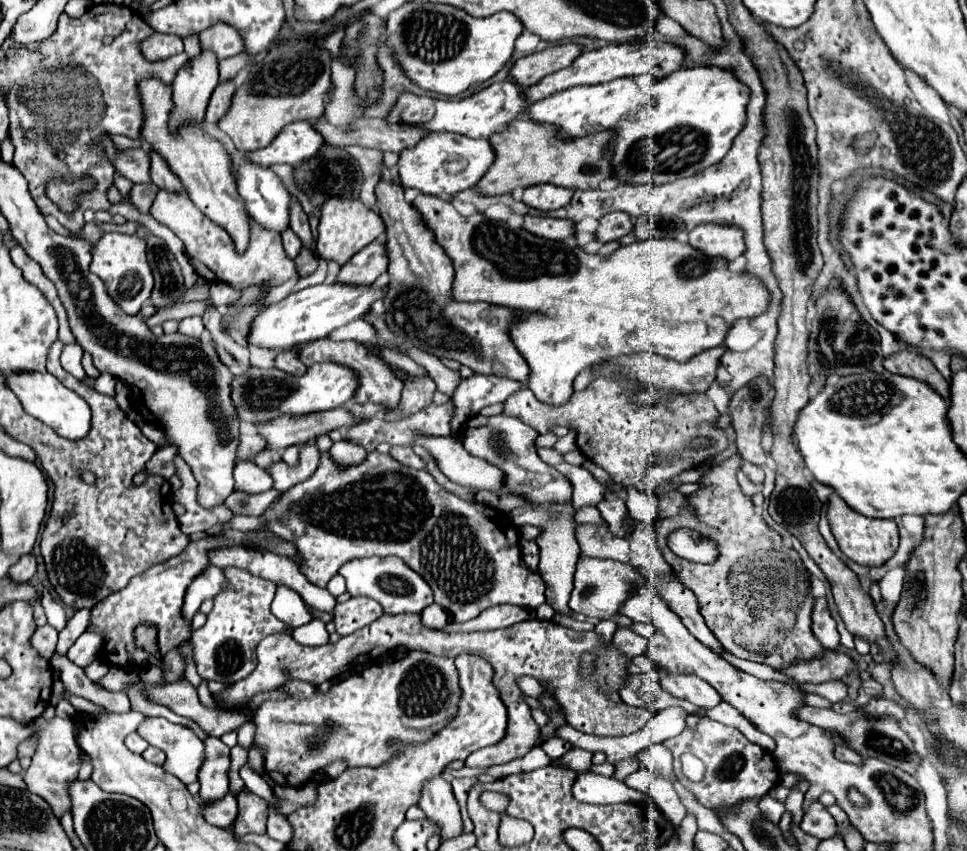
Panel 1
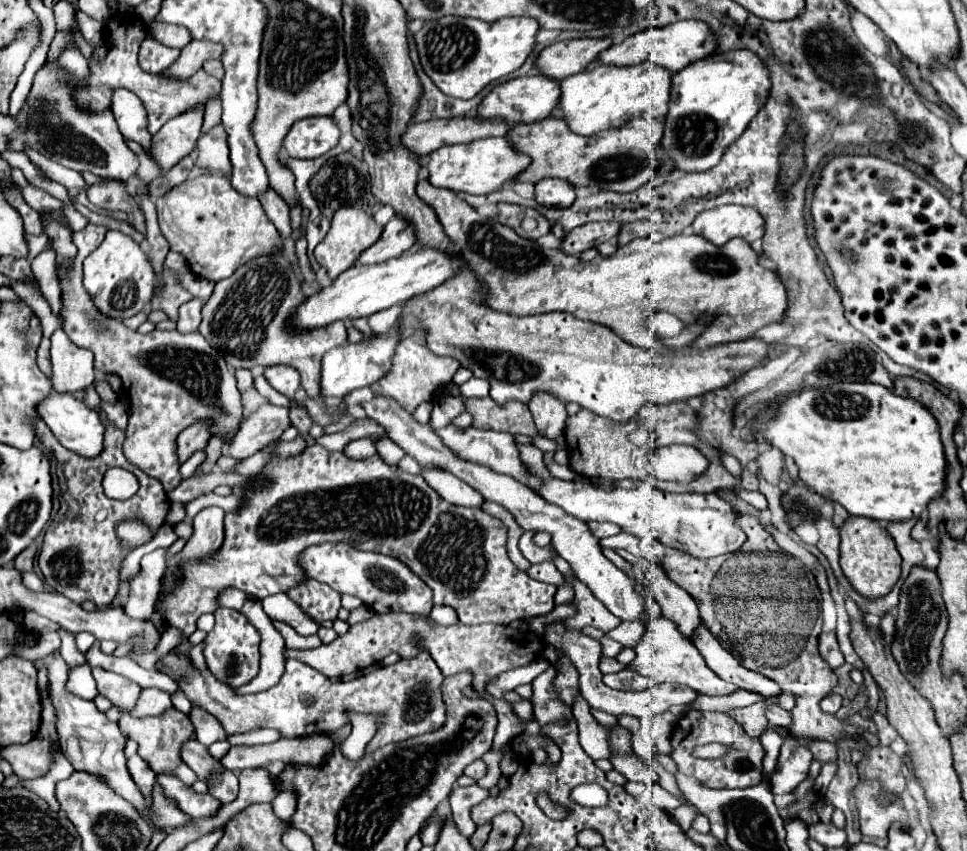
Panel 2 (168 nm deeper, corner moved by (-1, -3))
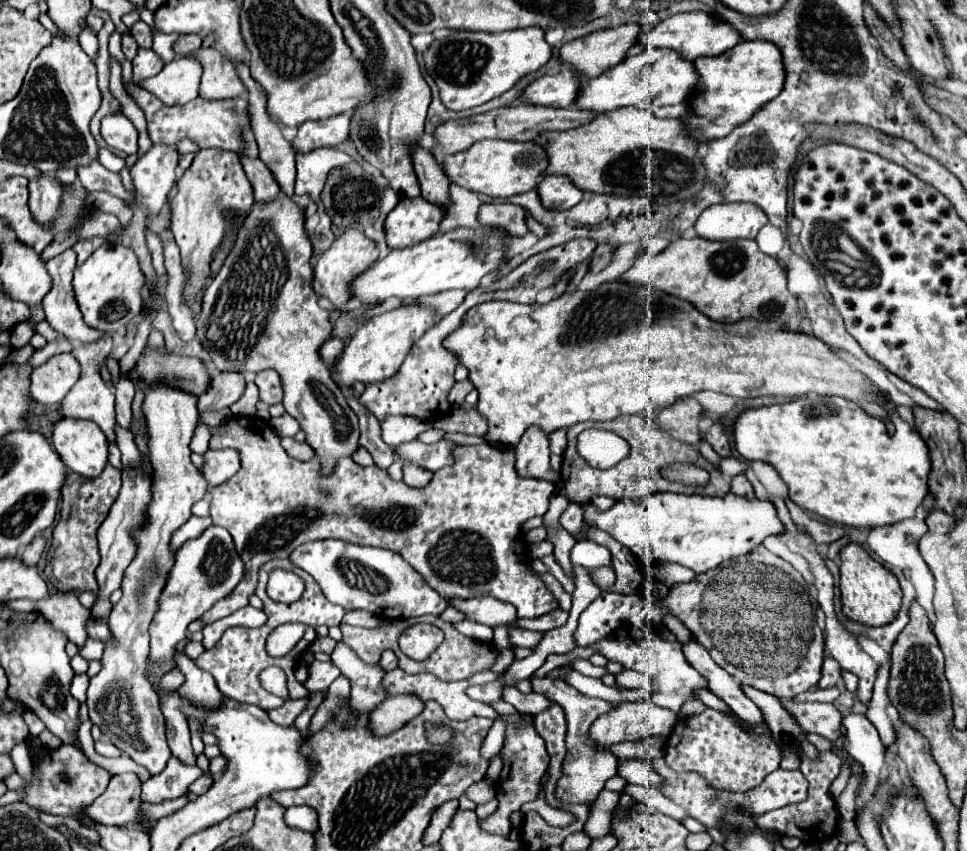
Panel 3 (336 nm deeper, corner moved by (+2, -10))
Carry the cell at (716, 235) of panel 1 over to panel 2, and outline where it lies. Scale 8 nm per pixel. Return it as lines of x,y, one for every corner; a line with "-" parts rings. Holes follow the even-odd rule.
724,205
702,211
694,219
692,231
716,247
722,247
734,237
746,239
746,243
754,243
764,235
764,225
758,211
740,205

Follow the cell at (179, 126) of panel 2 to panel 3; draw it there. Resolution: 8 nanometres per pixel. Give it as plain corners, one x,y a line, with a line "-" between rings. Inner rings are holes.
153,144
153,148
145,152
131,168
135,198
137,202
147,206
151,216
157,216
167,202
167,194
177,180
177,160
179,154
173,146

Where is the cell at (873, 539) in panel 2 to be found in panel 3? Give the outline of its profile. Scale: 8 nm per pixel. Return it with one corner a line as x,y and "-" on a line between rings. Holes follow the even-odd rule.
847,544
841,550
841,604
843,614
865,626
885,626
895,620
901,608
901,586
897,578
877,560
873,560
859,544

